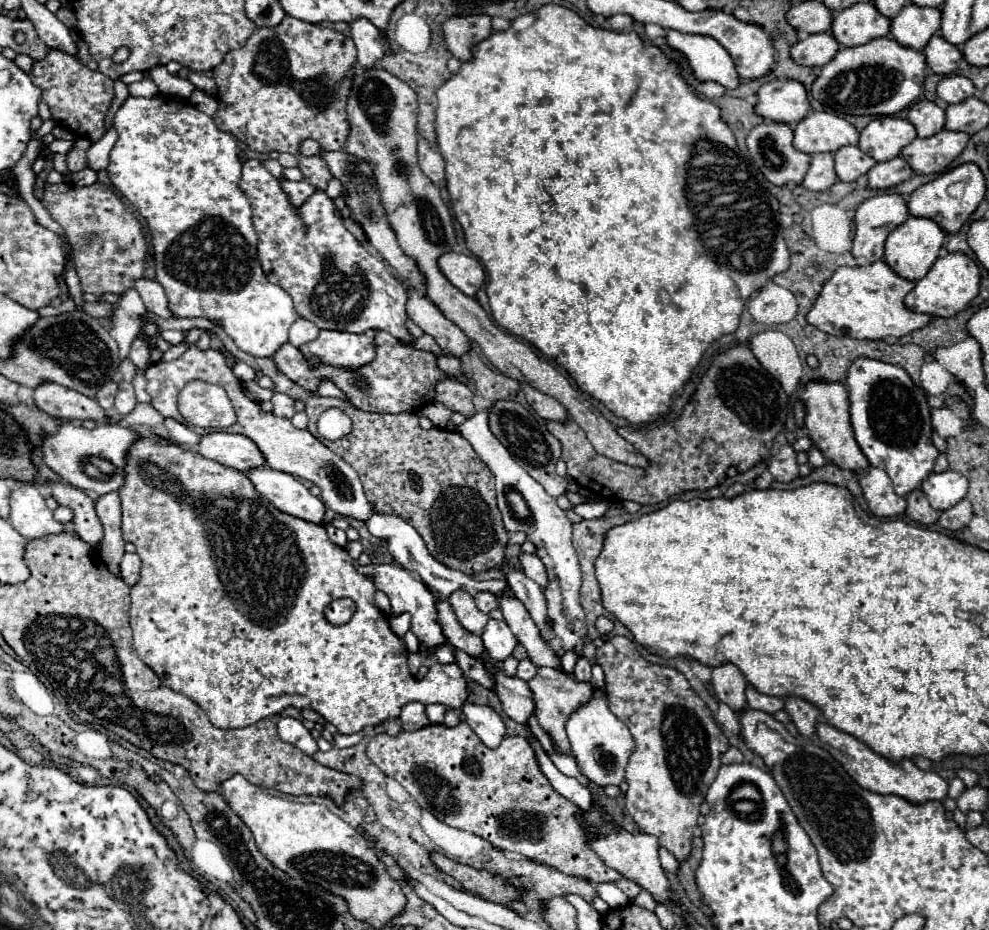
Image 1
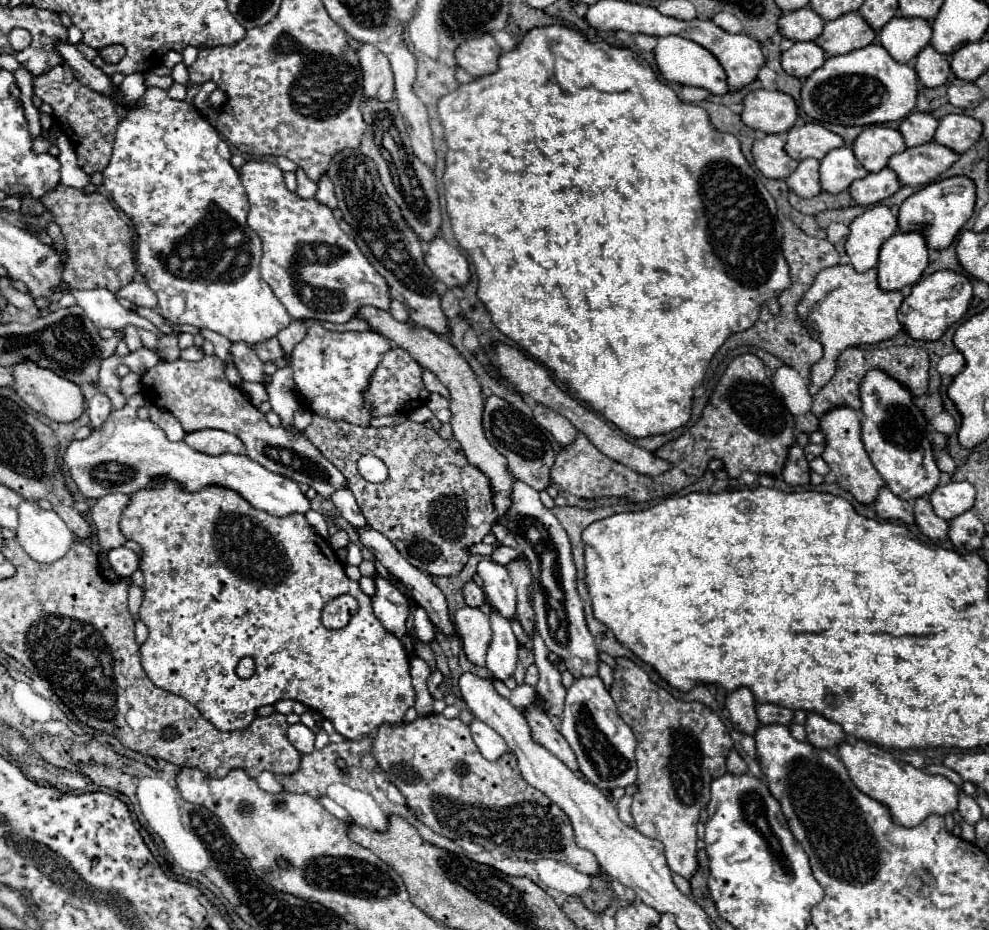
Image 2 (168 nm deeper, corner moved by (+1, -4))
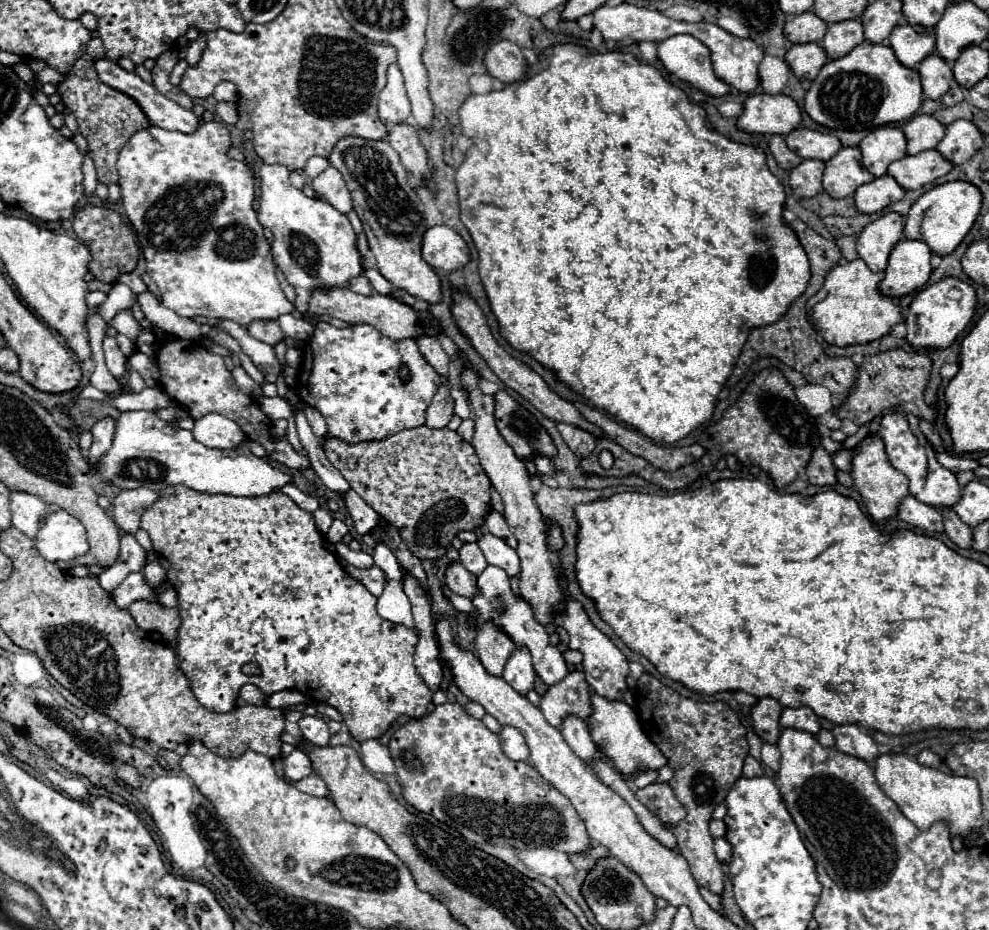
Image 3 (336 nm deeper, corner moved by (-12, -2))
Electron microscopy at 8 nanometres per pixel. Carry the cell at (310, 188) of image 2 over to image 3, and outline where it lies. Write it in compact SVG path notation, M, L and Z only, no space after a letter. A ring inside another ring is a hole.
M313 156L313 158L309 158L309 162L307 162L307 166L305 166L305 174L309 176L309 178L315 178L315 176L319 176L325 168L329 168L331 164L329 164L329 160L325 160L325 158L321 158L321 156Z

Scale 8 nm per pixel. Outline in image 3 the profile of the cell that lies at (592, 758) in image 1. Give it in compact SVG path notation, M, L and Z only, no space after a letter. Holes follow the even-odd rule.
M591 694L591 714L585 718L587 730L591 734L593 744L599 748L599 752L609 758L613 768L623 776L639 776L643 772L659 770L667 764L663 760L663 754L651 744L647 734L643 732L639 724L637 712L623 700L609 700L599 694Z

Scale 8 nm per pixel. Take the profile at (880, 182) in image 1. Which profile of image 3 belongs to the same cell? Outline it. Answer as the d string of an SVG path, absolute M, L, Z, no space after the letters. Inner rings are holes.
M885 174L881 178L875 178L873 182L867 182L857 188L855 192L855 204L859 212L875 214L887 208L889 204L901 200L905 190L897 184L897 180L891 174Z

